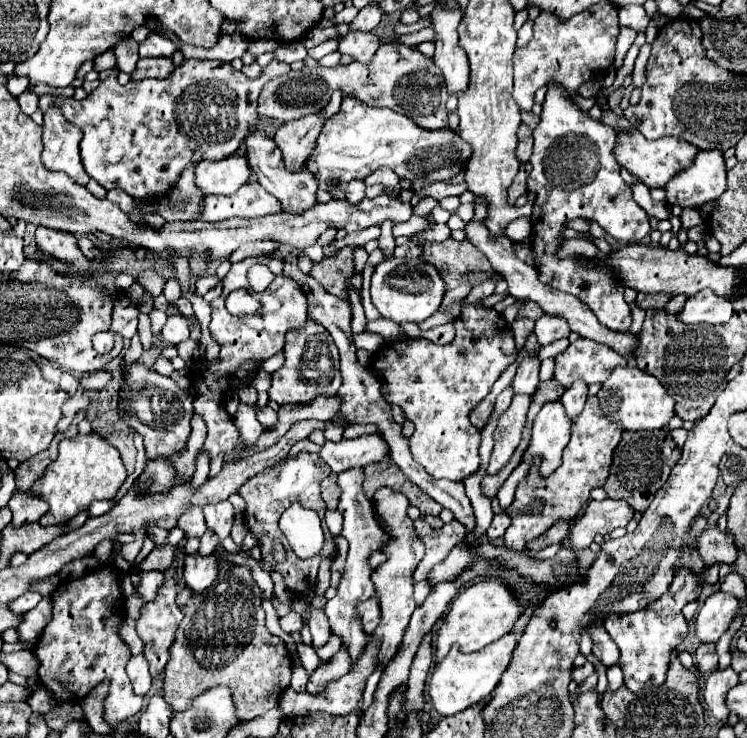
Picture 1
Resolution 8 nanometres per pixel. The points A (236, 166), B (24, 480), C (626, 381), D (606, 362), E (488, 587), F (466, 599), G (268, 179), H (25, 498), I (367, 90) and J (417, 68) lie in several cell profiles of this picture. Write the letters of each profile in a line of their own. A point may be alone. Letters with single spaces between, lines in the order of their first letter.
A
B
C
D
E F
G
H
I J

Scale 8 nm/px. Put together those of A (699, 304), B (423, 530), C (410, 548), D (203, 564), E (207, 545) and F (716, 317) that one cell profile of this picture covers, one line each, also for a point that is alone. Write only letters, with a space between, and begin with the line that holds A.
A F
B
C
D
E

